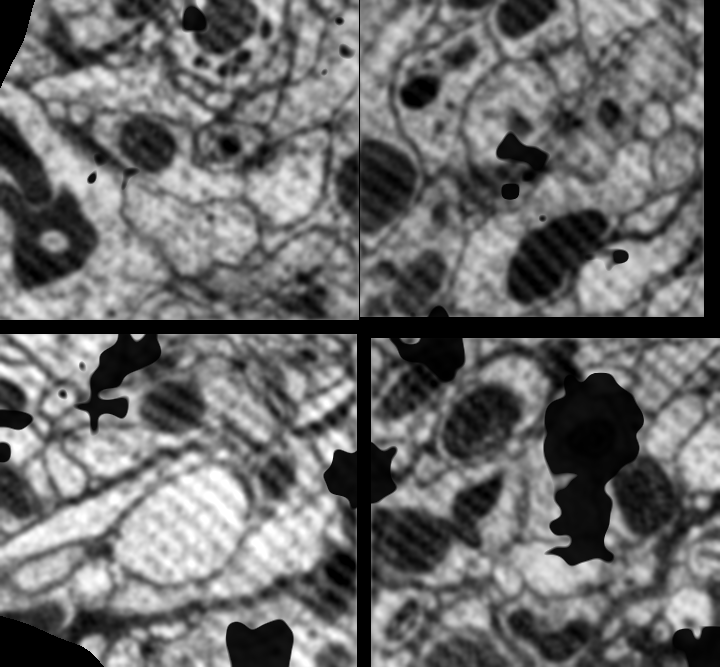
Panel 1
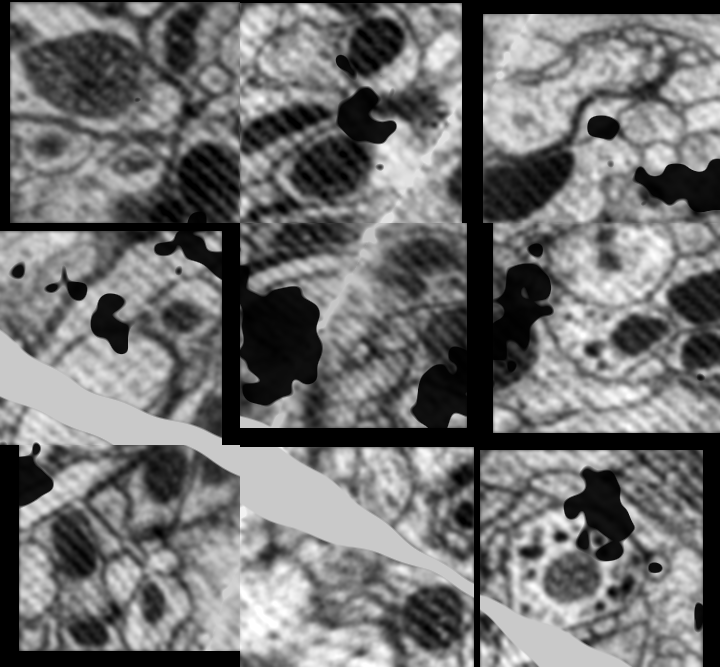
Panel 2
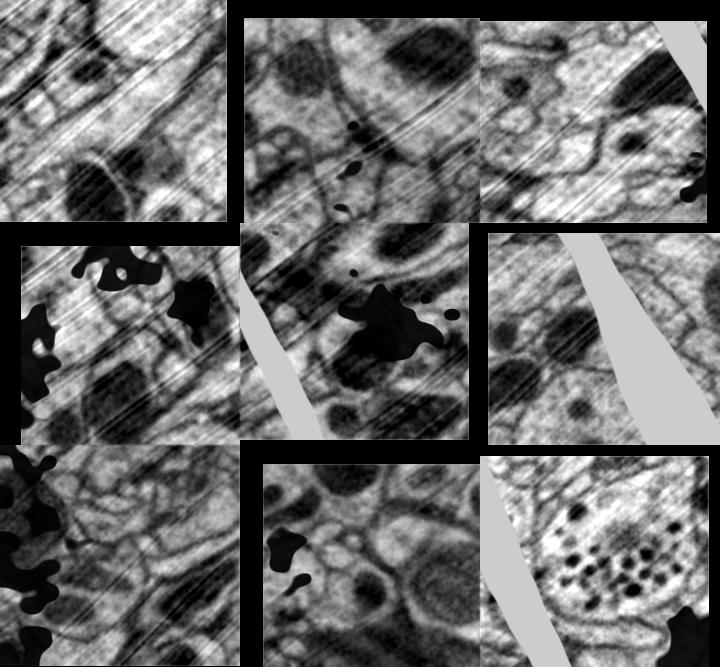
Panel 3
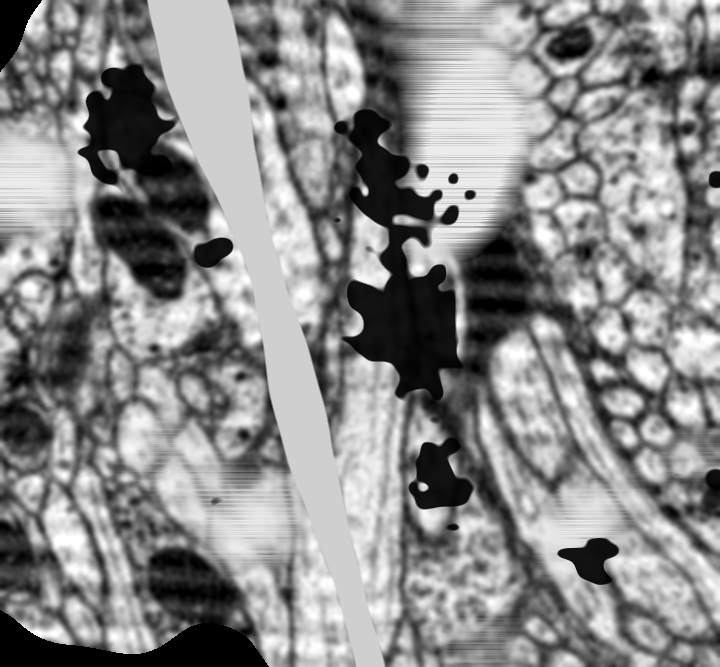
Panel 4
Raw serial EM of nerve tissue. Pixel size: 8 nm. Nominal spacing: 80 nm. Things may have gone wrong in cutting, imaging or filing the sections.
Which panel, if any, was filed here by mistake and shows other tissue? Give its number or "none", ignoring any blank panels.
4

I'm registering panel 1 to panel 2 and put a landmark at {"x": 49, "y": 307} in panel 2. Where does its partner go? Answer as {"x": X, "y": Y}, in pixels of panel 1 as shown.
{"x": 221, "y": 623}

